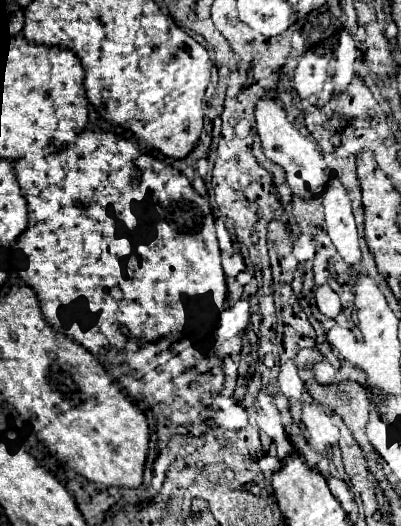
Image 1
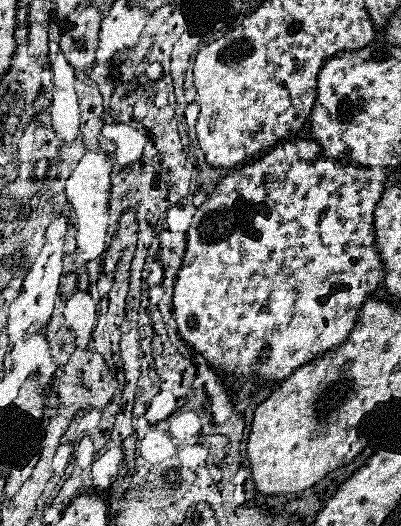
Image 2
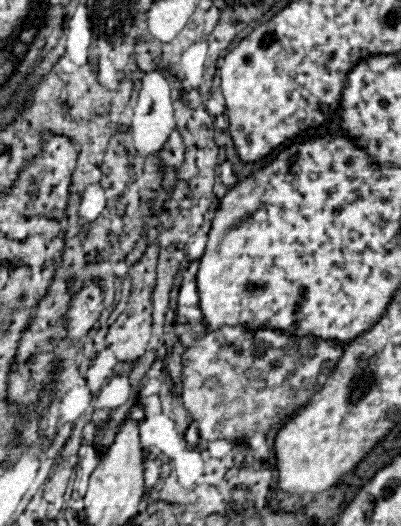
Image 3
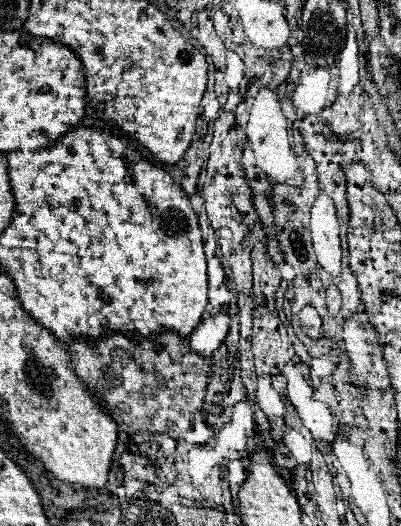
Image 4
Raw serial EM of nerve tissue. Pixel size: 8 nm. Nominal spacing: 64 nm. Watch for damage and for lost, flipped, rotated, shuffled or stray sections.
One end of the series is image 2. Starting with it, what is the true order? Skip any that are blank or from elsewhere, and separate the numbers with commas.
2, 1, 4, 3

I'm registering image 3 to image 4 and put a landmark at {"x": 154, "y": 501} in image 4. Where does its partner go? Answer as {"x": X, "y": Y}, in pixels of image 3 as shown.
{"x": 228, "y": 504}

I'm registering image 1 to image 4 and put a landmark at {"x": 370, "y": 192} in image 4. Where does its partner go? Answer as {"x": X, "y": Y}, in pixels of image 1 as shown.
{"x": 379, "y": 168}

